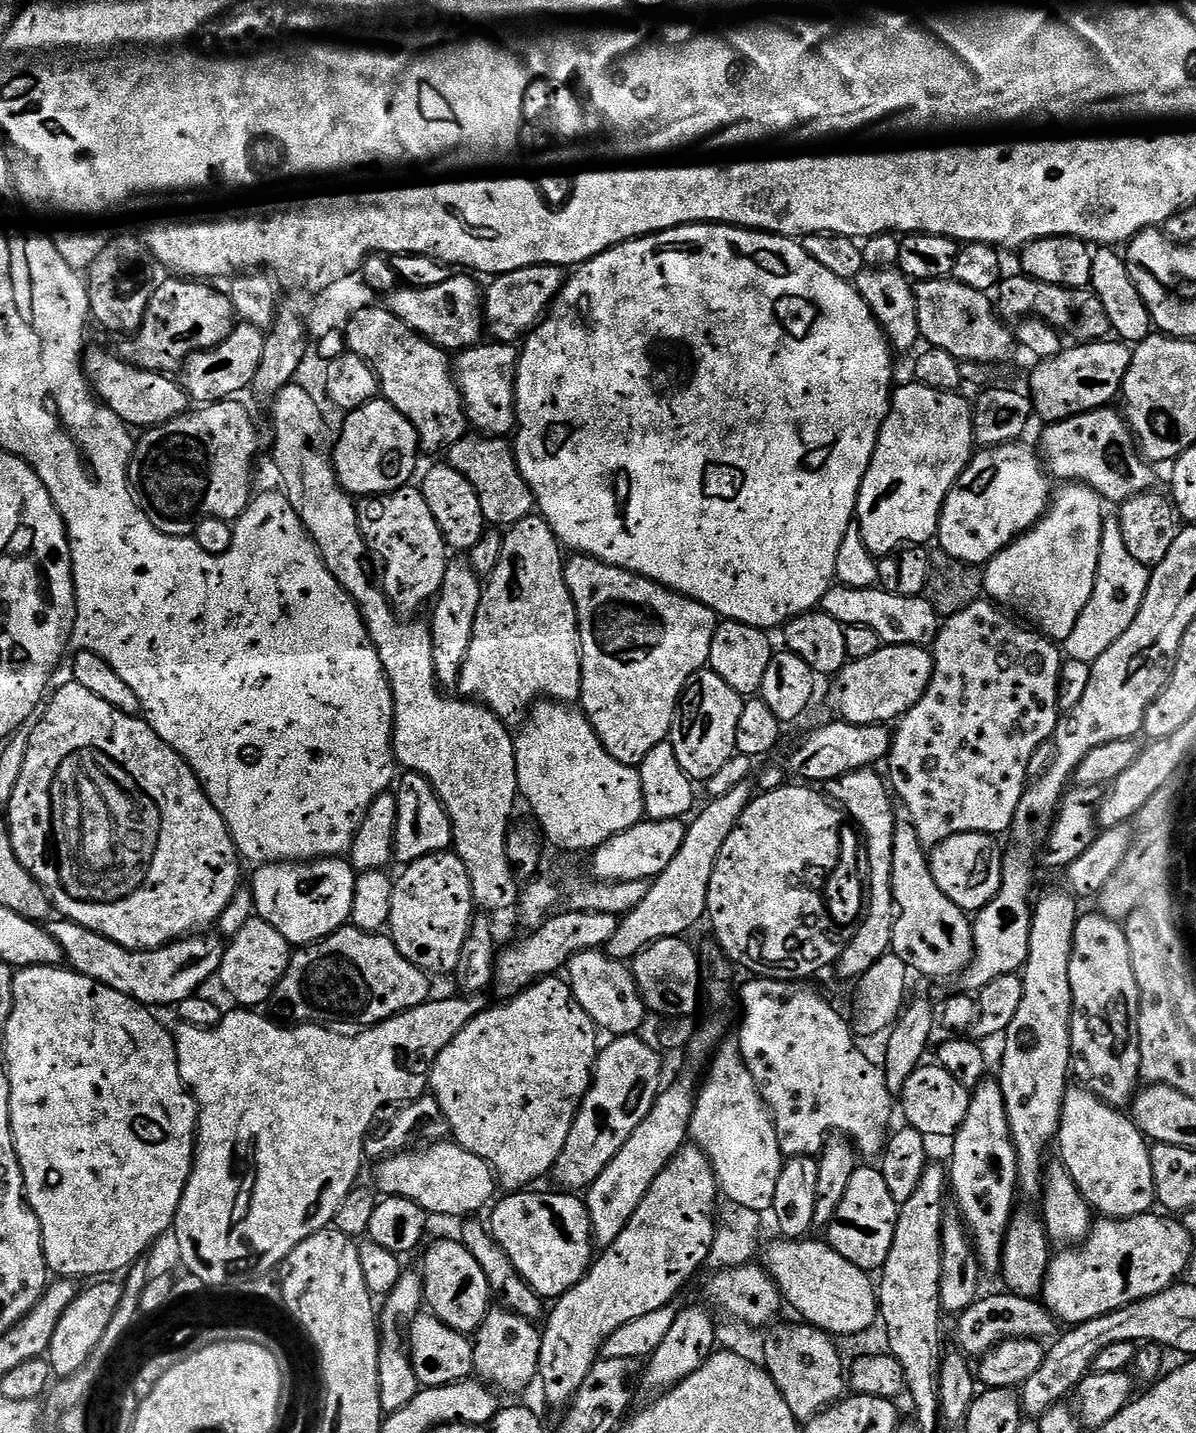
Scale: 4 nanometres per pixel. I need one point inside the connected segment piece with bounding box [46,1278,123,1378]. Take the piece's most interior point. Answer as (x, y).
(82, 1326)

